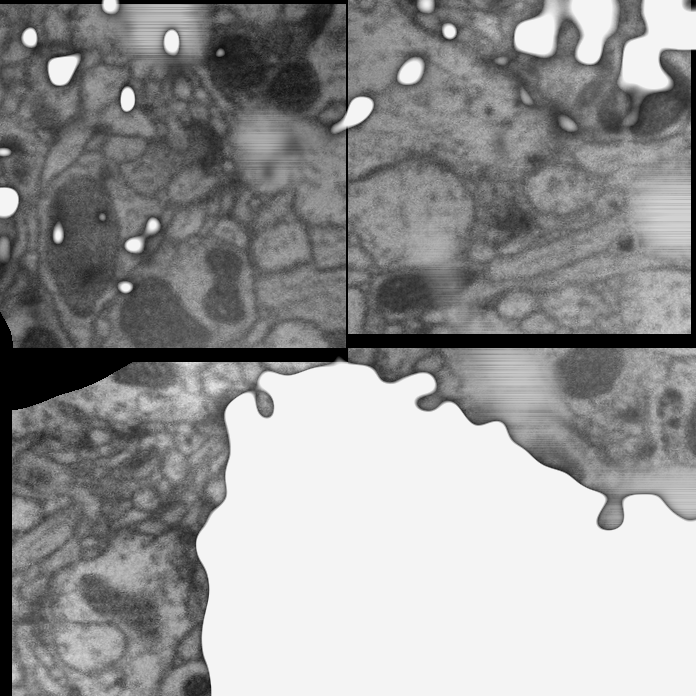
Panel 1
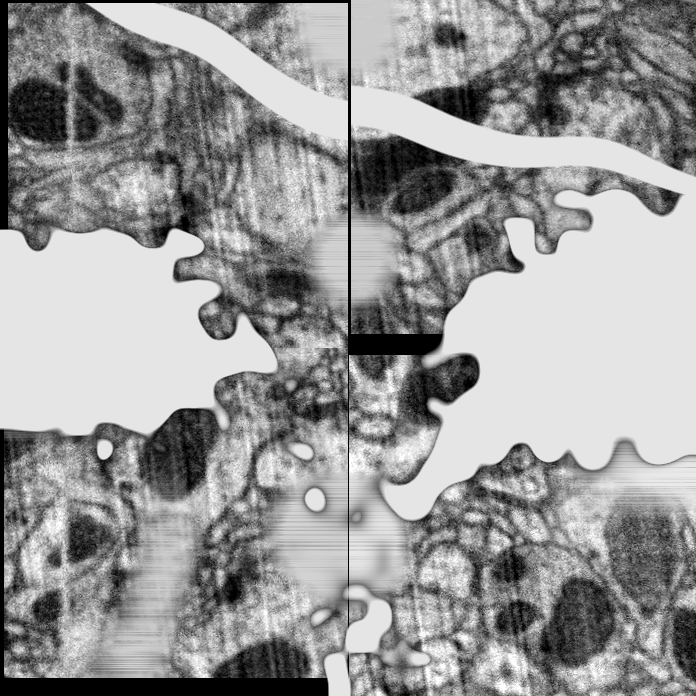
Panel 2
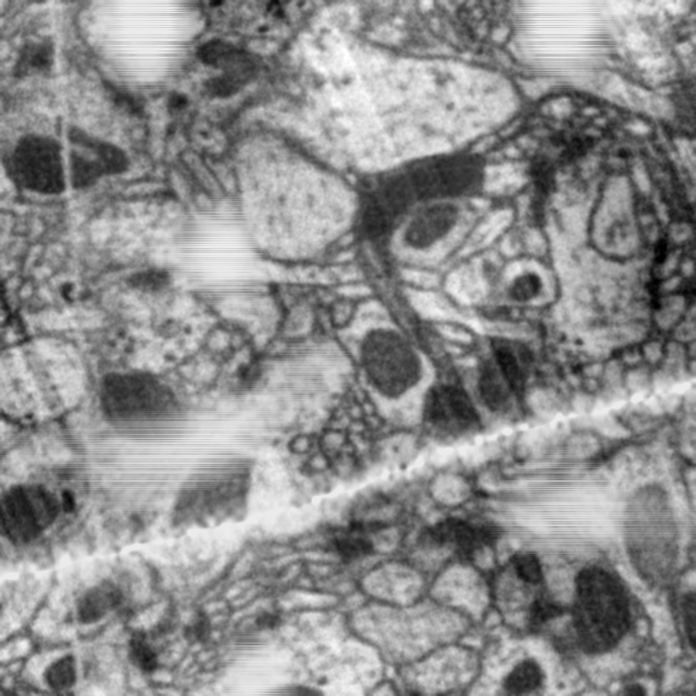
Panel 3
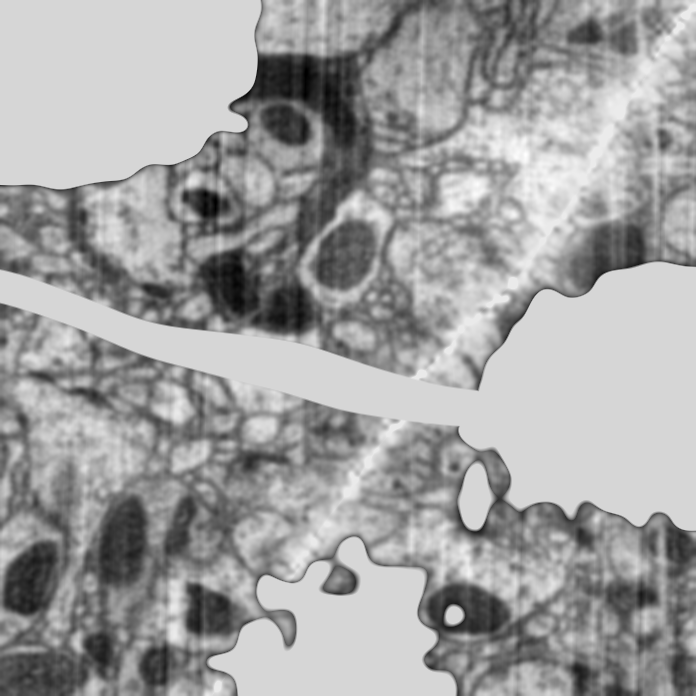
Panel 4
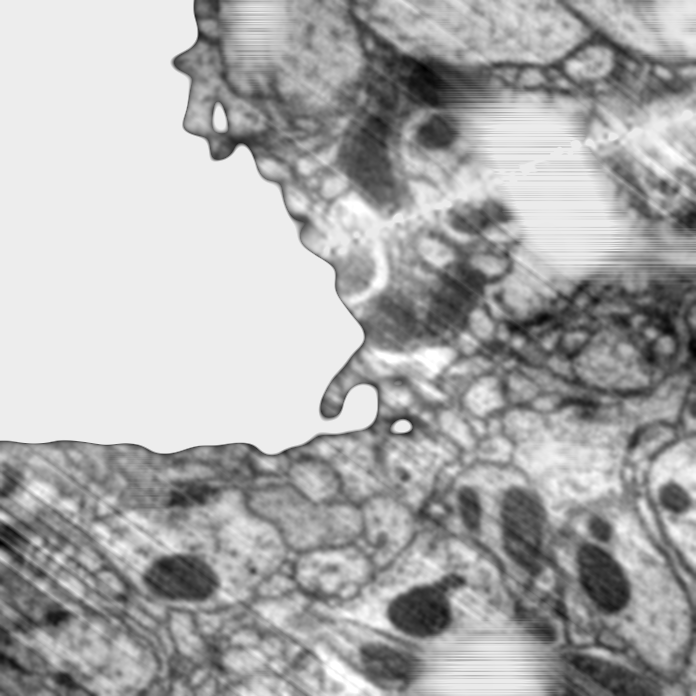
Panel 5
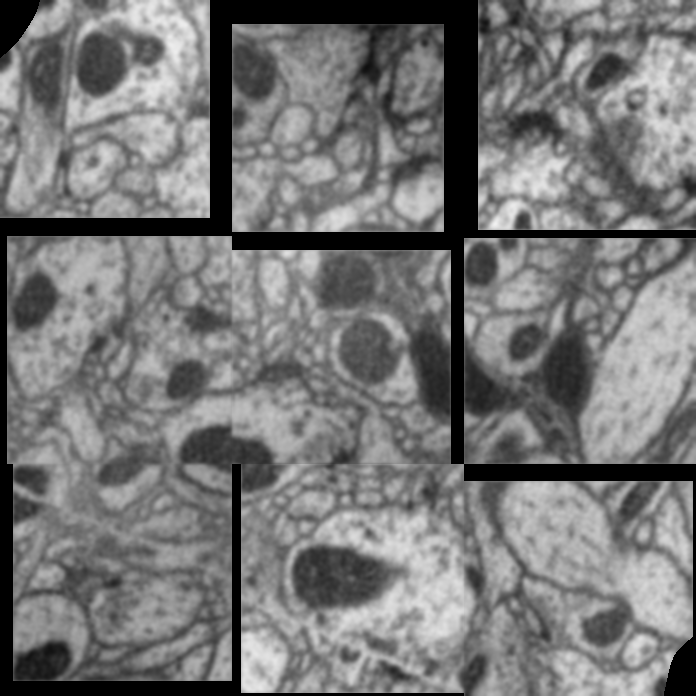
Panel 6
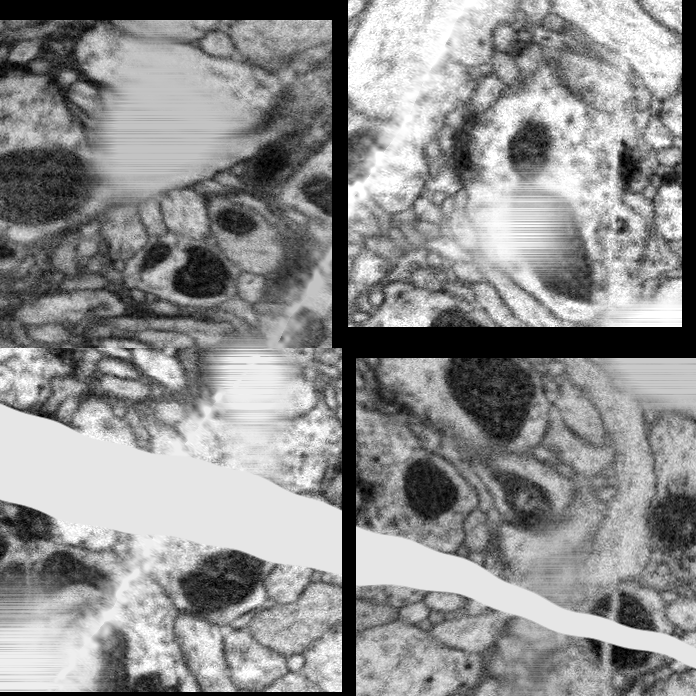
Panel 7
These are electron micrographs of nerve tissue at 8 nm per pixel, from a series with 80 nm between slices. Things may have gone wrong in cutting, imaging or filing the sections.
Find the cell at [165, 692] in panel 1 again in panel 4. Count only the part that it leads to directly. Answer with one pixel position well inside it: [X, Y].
[200, 196]

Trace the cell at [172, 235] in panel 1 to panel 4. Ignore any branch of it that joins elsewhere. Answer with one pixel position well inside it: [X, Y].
[187, 455]

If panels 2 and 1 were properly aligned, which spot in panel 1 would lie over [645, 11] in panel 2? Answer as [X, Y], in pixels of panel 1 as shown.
[71, 482]

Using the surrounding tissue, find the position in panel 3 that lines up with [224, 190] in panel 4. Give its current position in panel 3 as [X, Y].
[497, 278]

